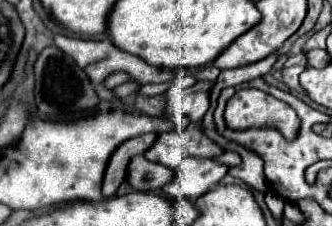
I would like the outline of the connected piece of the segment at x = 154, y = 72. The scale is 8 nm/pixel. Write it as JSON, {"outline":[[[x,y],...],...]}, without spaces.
{"outline":[[[55,35],[53,37],[55,45],[59,49],[63,49],[63,53],[67,53],[69,57],[75,59],[75,63],[87,73],[87,77],[93,81],[93,85],[101,83],[107,75],[115,73],[115,71],[127,71],[131,75],[133,81],[145,85],[145,83],[165,83],[165,81],[171,81],[173,73],[169,69],[159,69],[159,67],[153,67],[153,65],[147,65],[141,57],[137,55],[131,55],[131,53],[125,53],[121,51],[119,47],[115,47],[111,43],[111,39],[103,39],[103,41],[93,41],[93,39],[79,39],[79,37],[67,37],[67,35]]]}

